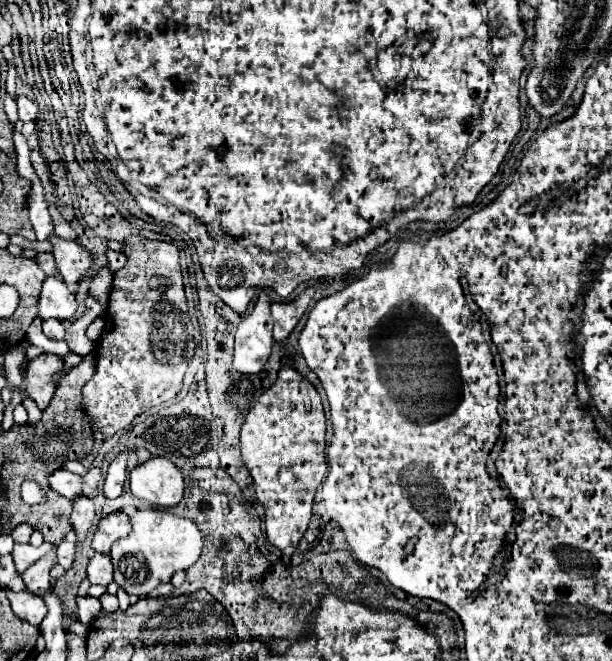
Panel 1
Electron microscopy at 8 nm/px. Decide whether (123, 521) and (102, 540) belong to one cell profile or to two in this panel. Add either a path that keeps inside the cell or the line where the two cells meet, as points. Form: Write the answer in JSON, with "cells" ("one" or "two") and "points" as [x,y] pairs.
{"cells":"one","points":[[106,540]]}

